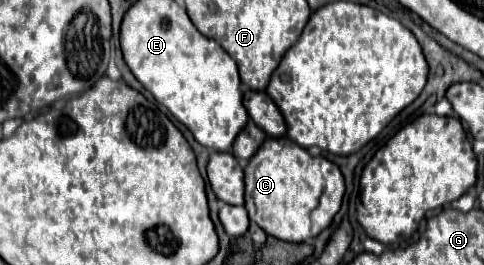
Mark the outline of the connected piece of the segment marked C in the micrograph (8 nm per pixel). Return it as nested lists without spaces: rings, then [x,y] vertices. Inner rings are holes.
[[[289,137],[267,139],[267,145],[255,153],[245,169],[245,209],[249,219],[263,227],[267,235],[289,243],[315,239],[327,229],[331,221],[323,217],[335,215],[341,207],[343,193],[345,179],[339,167],[325,157],[311,157],[307,149]]]

